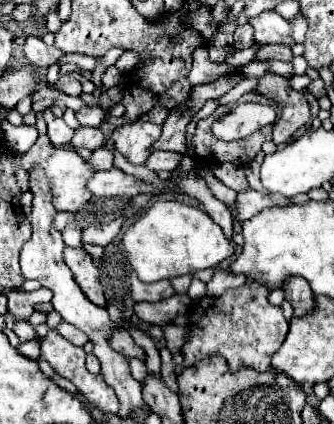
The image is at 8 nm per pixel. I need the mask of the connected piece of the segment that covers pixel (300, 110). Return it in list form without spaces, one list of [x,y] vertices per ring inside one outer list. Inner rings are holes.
[[[266,72],[258,78],[256,92],[262,96],[272,96],[272,102],[280,108],[278,120],[274,124],[274,144],[284,144],[296,130],[300,130],[310,120],[310,108],[304,92],[292,90],[288,78],[274,72]]]

